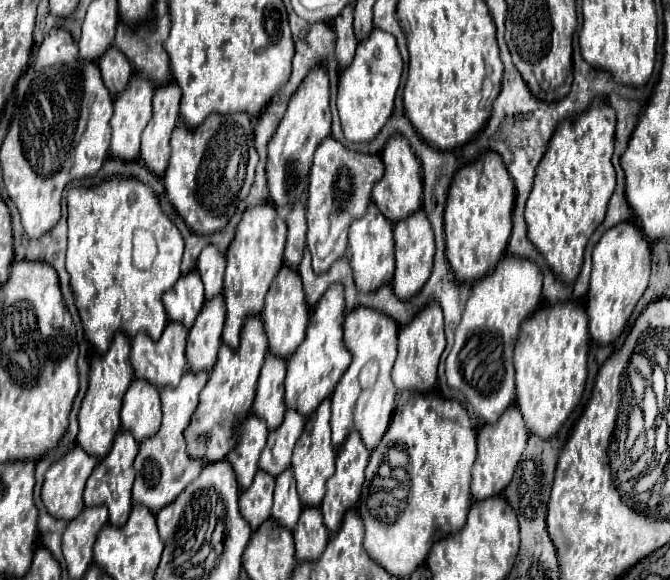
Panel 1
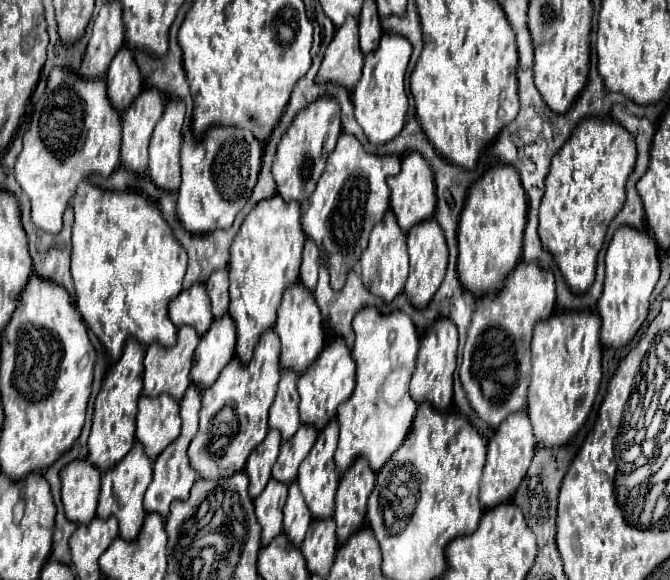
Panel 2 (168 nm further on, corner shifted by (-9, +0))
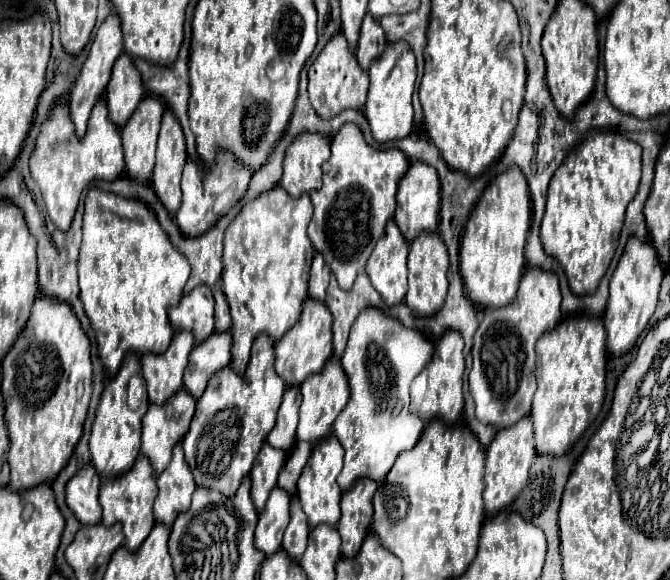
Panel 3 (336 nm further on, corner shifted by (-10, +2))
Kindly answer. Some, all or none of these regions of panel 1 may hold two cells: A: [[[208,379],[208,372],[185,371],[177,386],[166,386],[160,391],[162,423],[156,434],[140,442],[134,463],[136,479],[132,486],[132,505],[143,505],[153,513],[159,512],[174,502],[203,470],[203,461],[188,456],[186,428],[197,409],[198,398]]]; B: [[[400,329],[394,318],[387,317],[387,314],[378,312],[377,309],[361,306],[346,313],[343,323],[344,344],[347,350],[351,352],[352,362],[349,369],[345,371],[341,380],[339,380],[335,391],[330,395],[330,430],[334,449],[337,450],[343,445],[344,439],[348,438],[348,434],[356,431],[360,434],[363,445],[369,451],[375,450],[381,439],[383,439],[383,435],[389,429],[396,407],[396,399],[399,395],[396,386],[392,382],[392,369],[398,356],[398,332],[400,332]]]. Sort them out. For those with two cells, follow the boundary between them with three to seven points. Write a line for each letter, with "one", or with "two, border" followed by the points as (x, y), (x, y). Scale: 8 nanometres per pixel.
A: one
B: one

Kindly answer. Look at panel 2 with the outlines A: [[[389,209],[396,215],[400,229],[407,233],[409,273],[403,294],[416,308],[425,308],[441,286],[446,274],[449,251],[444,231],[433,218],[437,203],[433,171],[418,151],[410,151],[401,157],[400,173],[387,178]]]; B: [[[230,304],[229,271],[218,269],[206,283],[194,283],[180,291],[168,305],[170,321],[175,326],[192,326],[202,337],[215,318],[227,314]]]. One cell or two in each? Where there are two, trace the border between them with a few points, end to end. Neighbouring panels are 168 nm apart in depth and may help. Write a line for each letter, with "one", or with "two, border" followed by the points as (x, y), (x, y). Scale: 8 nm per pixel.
A: two, border (432, 217), (427, 217), (417, 222), (406, 232)
B: two, border (205, 283), (210, 300), (211, 313), (215, 317)

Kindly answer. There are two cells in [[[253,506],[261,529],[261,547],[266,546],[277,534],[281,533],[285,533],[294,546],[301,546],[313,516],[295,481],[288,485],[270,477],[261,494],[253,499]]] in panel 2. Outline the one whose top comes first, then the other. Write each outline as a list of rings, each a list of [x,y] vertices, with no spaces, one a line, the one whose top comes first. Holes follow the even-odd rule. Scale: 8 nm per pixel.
[[[270,477],[261,494],[253,499],[255,516],[261,529],[261,547],[283,533],[283,509],[287,494],[288,484]]]
[[[297,483],[288,485],[286,504],[283,509],[283,533],[294,546],[300,547],[310,527],[313,516]]]

